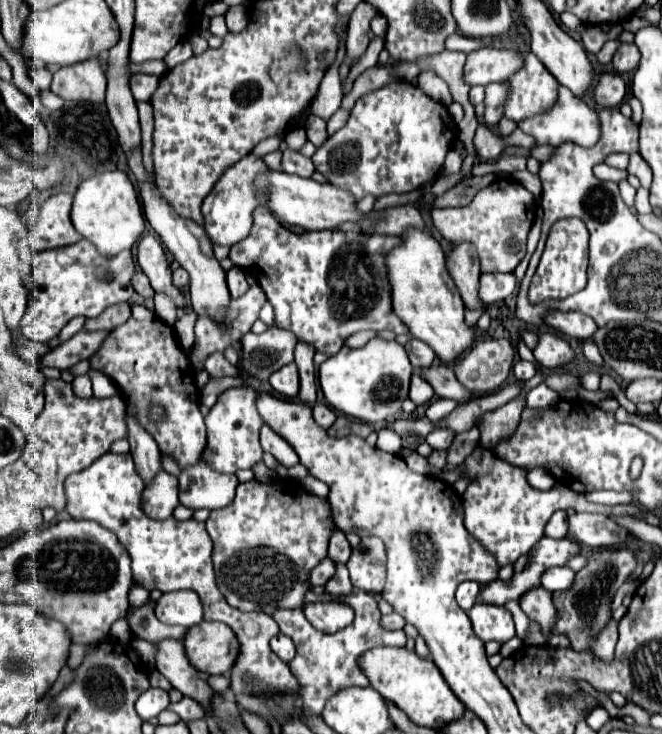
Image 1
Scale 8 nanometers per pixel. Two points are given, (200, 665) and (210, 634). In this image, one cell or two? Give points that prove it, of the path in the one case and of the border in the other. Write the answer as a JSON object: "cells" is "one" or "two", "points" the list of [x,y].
{"cells":"one","points":[[208,650]]}

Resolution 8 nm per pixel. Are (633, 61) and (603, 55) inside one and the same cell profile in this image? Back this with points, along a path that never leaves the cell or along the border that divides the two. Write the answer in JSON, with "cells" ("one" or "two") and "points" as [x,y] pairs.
{"cells":"two","points":[[610,65],[612,62],[612,58],[615,56],[615,53],[619,50],[621,43]]}

